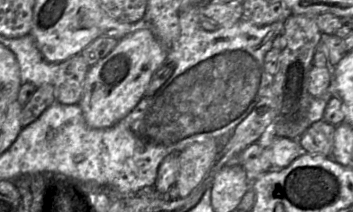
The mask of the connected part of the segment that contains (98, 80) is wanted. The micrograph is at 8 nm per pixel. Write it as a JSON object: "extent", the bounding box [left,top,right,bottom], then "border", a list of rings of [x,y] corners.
{"extent":[79,26,167,129],"border":[[[148,26],[119,39],[116,47],[89,67],[79,105],[87,125],[94,129],[114,126],[145,97],[145,91],[164,60],[167,50]]]}

